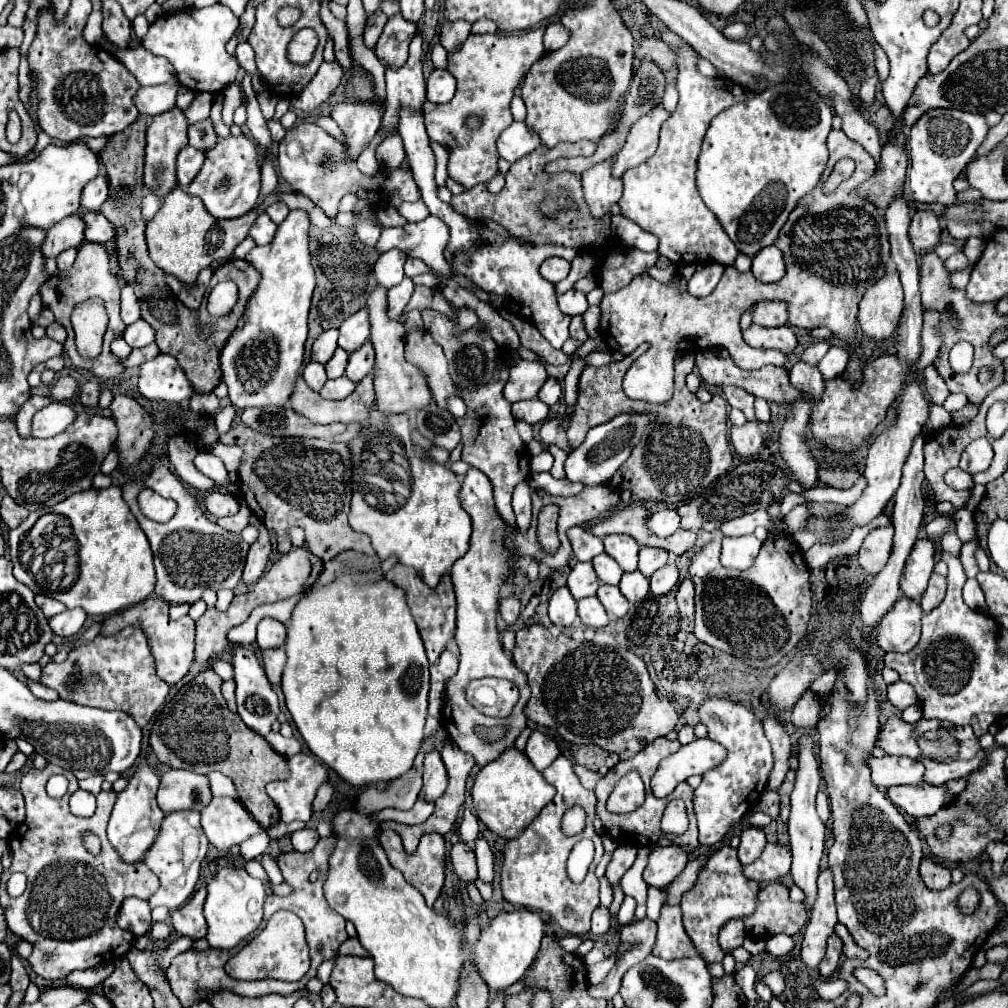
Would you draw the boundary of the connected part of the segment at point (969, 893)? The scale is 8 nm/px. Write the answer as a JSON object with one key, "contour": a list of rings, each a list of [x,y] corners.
{"contour":[[[967,889],[963,895],[961,895],[961,899],[959,899],[959,903],[961,903],[961,909],[967,909],[967,913],[971,913],[973,909],[975,909],[975,905],[977,905],[977,893],[973,891],[973,889]]]}

